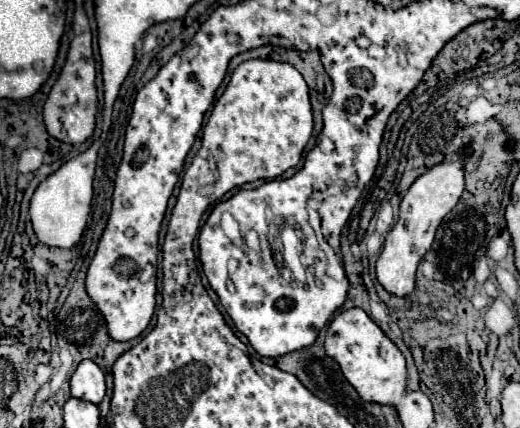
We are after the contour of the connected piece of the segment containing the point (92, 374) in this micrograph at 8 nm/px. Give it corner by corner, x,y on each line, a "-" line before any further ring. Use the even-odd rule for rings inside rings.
81,361
71,377
71,395
95,405
105,397
105,373
93,361

